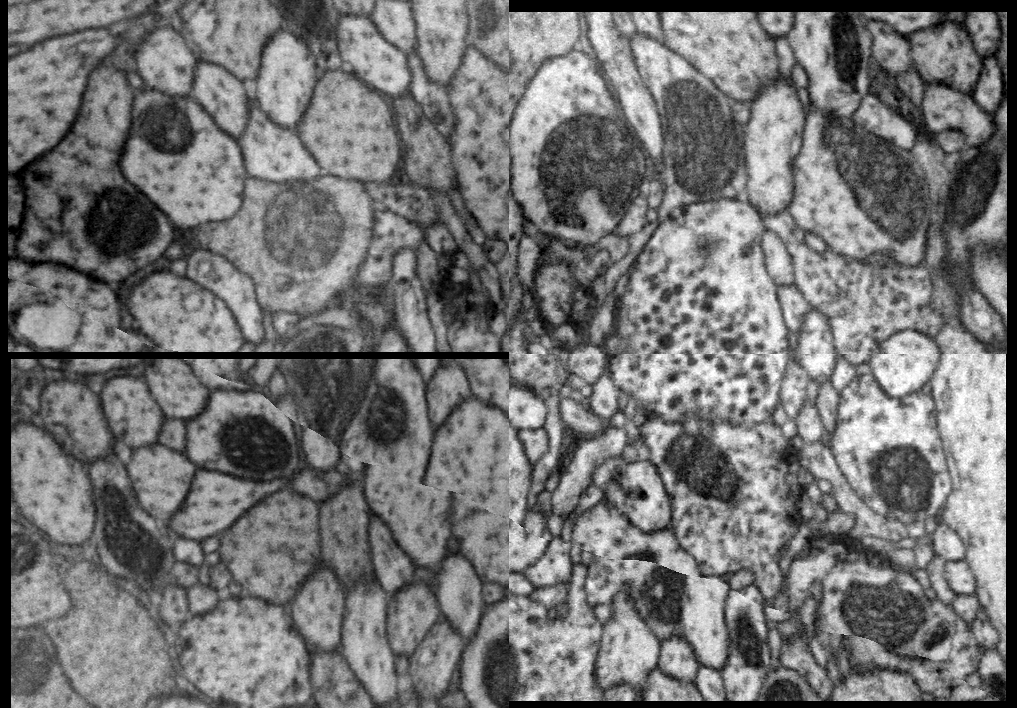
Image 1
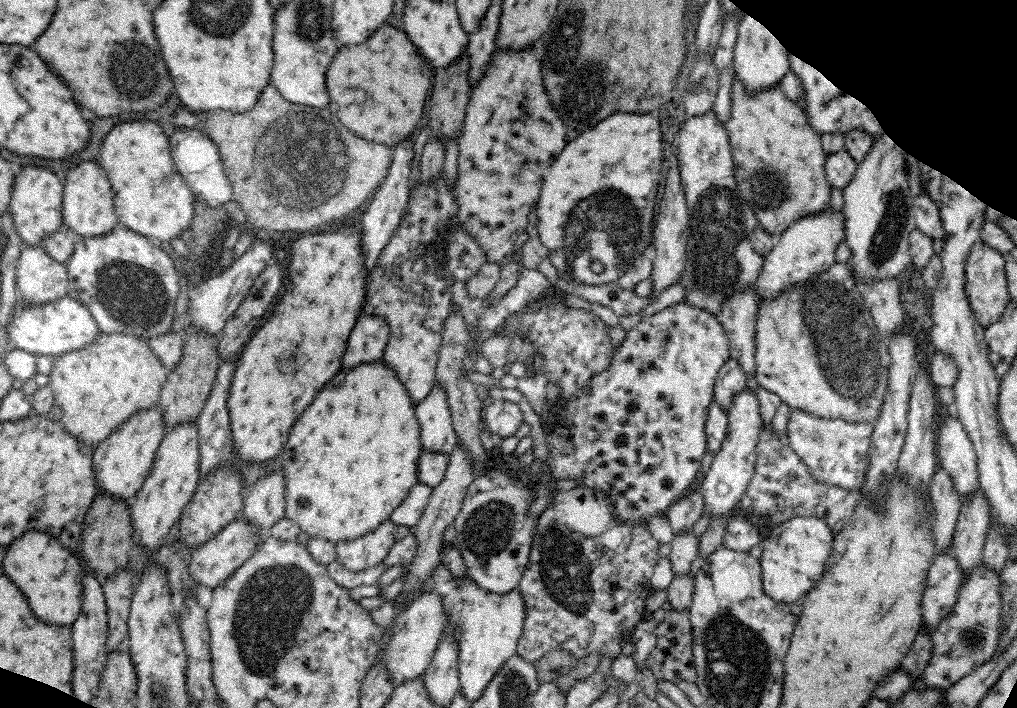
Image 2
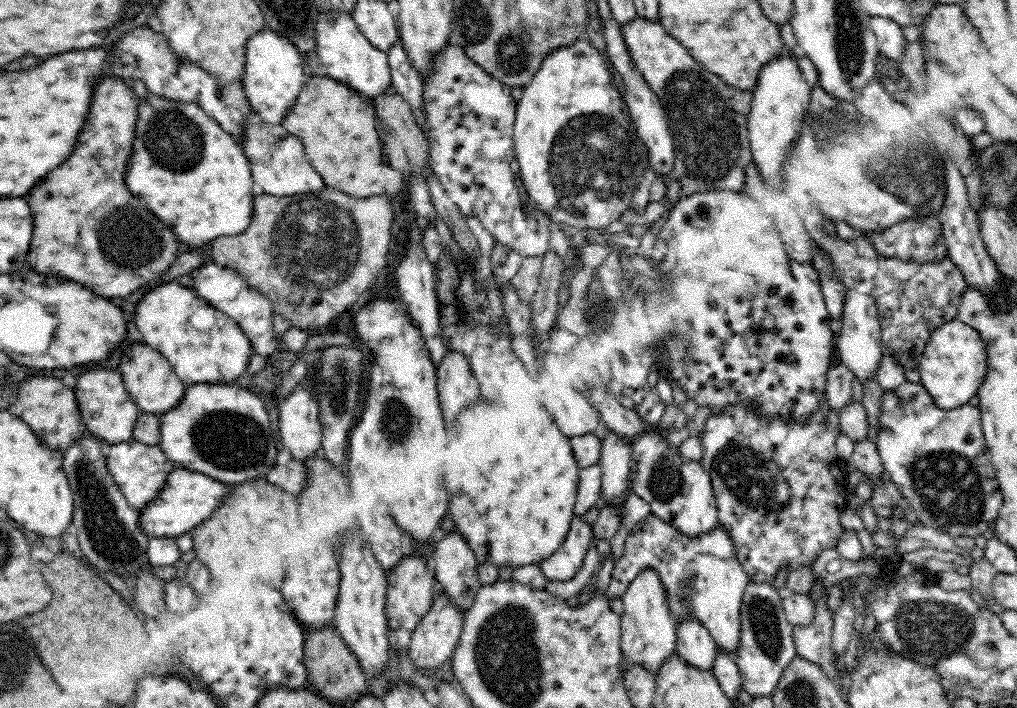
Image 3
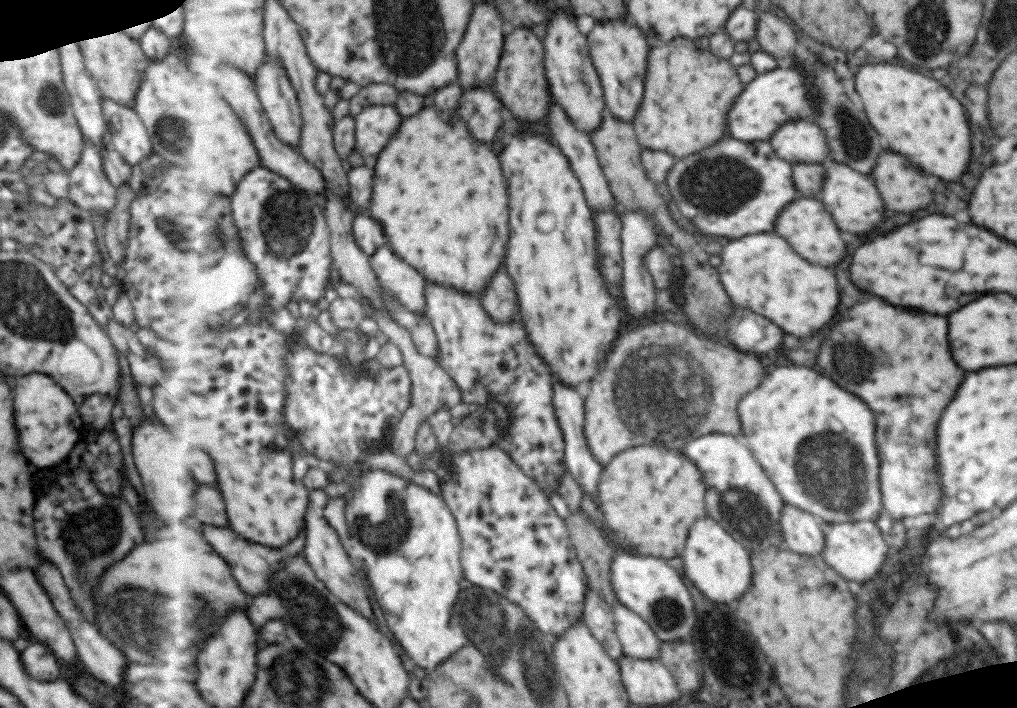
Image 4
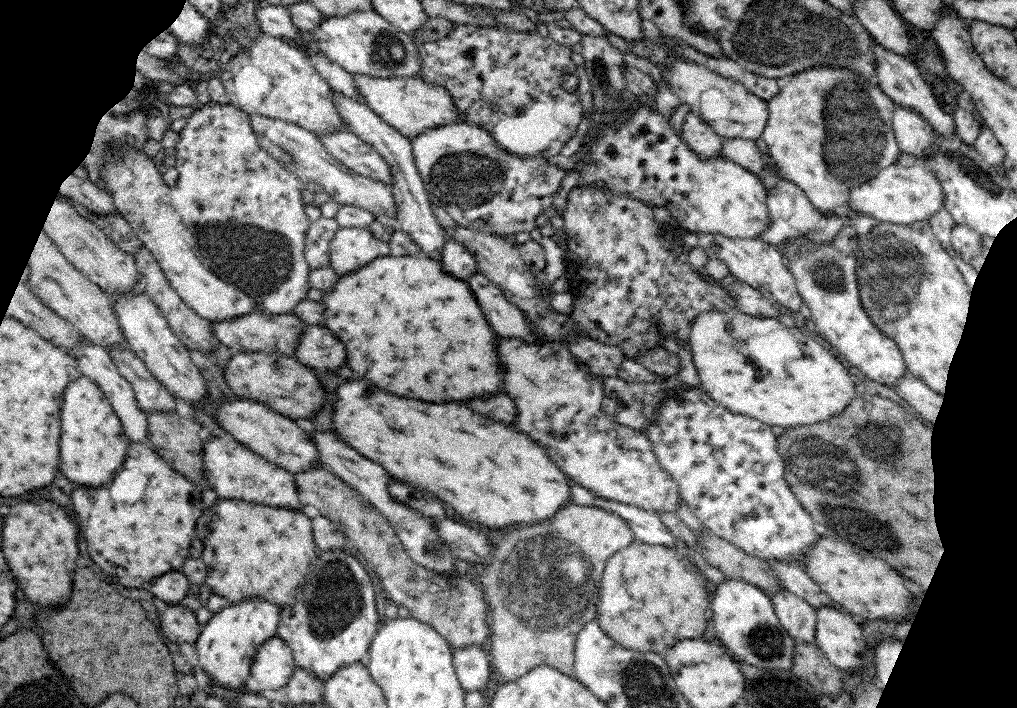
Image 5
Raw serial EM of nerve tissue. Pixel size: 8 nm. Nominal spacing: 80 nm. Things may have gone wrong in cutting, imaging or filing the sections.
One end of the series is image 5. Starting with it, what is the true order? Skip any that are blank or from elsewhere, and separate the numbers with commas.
5, 4, 2, 3, 1

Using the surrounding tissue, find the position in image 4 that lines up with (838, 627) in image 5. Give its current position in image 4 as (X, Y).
(643, 690)

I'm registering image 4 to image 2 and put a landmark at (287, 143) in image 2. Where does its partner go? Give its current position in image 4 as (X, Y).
(685, 395)

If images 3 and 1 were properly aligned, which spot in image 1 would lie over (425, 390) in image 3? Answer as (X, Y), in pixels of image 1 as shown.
(416, 379)

